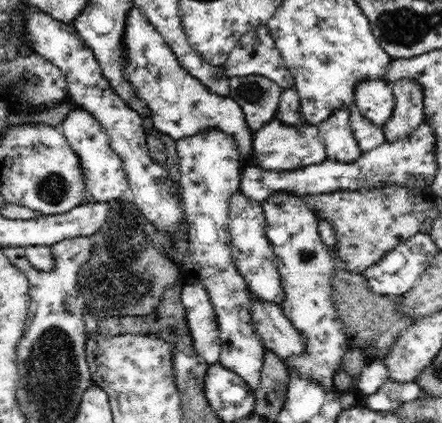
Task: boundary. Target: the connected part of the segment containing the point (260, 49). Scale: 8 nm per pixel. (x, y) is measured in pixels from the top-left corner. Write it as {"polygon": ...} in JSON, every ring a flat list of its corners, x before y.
{"polygon":[[267,28,244,34,221,67,228,77,263,75,284,89,294,88,294,78]]}

